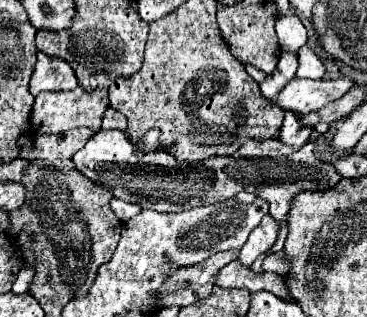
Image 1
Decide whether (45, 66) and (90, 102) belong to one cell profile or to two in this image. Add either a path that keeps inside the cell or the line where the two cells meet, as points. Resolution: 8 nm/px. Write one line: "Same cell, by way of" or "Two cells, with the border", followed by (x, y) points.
Two cells, with the border (35, 96), (39, 95), (41, 92), (44, 91), (60, 92), (63, 90), (75, 89), (78, 86)

